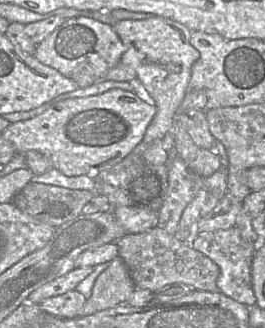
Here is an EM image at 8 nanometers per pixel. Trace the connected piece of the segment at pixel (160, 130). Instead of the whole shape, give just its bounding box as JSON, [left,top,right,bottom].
[112,16,200,156]

